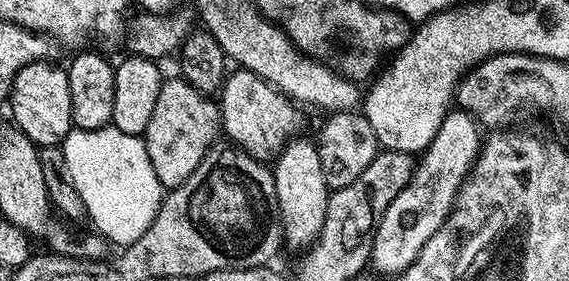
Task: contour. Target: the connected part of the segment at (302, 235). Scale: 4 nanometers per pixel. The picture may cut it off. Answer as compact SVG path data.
M305 139L291 140L281 155L276 157L271 168L277 195L277 215L281 217L283 244L286 249L305 250L316 243L327 218L327 202L331 195L331 190L323 178L323 166L319 166L317 145L312 139Z

